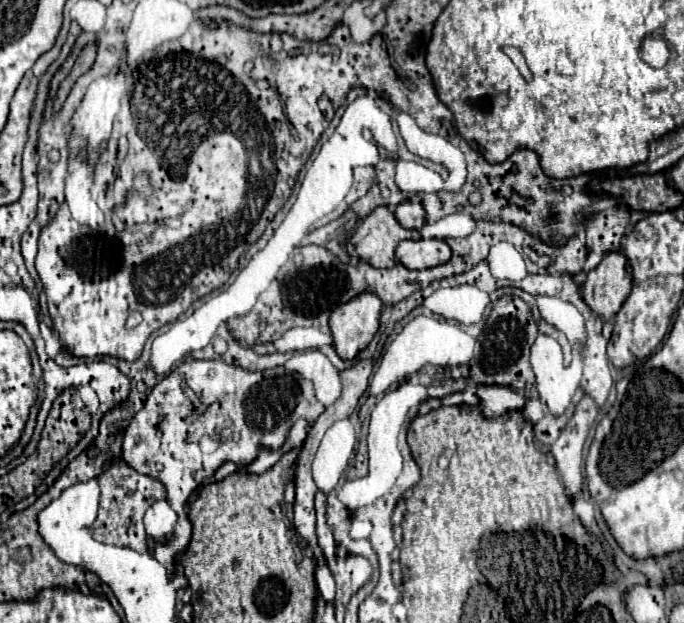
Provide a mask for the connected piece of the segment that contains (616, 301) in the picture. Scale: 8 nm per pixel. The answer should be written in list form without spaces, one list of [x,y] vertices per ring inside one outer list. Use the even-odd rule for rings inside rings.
[[[610,252],[602,258],[600,266],[588,272],[588,280],[582,288],[582,298],[594,314],[602,320],[610,320],[618,314],[622,302],[632,288],[632,274],[628,260],[620,252]]]

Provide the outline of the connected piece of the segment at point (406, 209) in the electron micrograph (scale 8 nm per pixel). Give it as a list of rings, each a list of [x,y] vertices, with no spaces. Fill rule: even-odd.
[[[402,202],[396,206],[394,210],[396,220],[404,226],[404,228],[414,228],[420,230],[426,222],[426,210],[420,202]]]

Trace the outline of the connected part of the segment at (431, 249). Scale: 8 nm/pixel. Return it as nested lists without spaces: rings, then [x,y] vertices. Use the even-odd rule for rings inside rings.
[[[404,240],[396,248],[396,258],[410,270],[426,270],[450,260],[452,252],[444,240]]]

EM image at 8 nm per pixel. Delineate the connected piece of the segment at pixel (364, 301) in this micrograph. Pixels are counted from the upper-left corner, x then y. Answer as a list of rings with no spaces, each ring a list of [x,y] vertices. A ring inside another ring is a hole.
[[[364,292],[338,306],[330,316],[334,348],[342,360],[354,360],[378,332],[382,302],[378,296]]]

